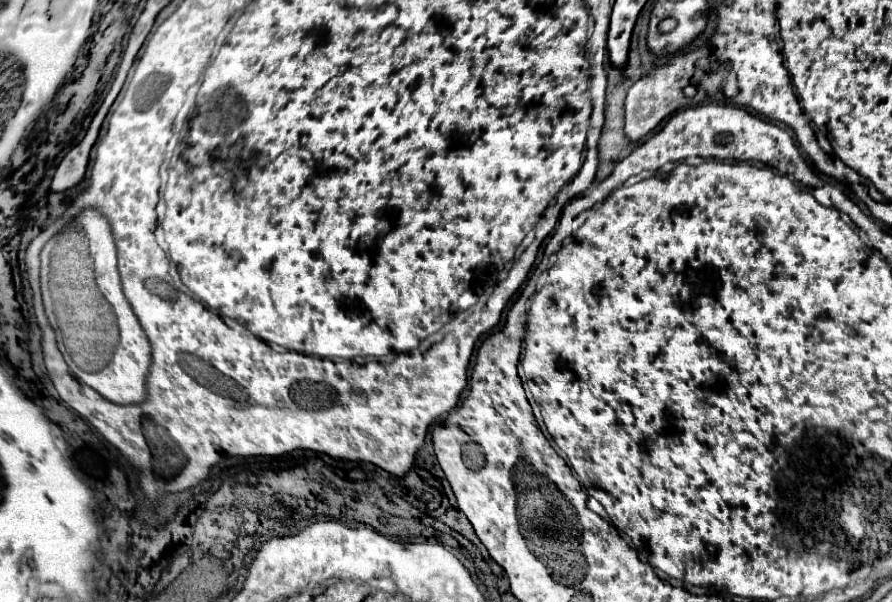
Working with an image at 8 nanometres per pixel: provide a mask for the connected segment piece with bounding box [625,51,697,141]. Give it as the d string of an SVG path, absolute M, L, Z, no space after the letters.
M697 51L675 55L669 63L651 69L643 75L627 93L625 98L625 136L629 141L641 141L647 133L651 133L671 113L685 107L683 87L689 85L695 71Z

